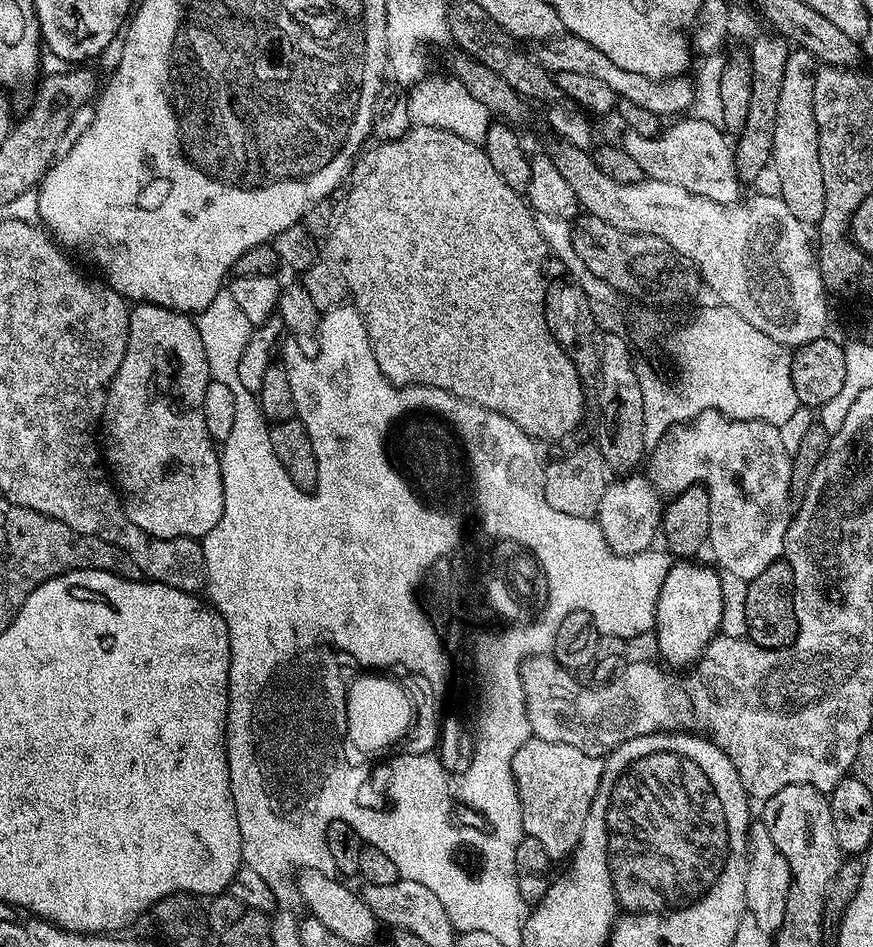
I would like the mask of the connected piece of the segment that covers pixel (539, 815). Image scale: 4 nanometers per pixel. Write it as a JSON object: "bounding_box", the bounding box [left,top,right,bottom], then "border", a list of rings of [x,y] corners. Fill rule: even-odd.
{"bounding_box":[512,738,604,862],"border":[[[533,738],[514,754],[512,777],[522,806],[524,835],[542,844],[549,861],[556,862],[564,855],[565,859],[575,852],[603,773],[604,760],[601,757],[558,742]]]}

